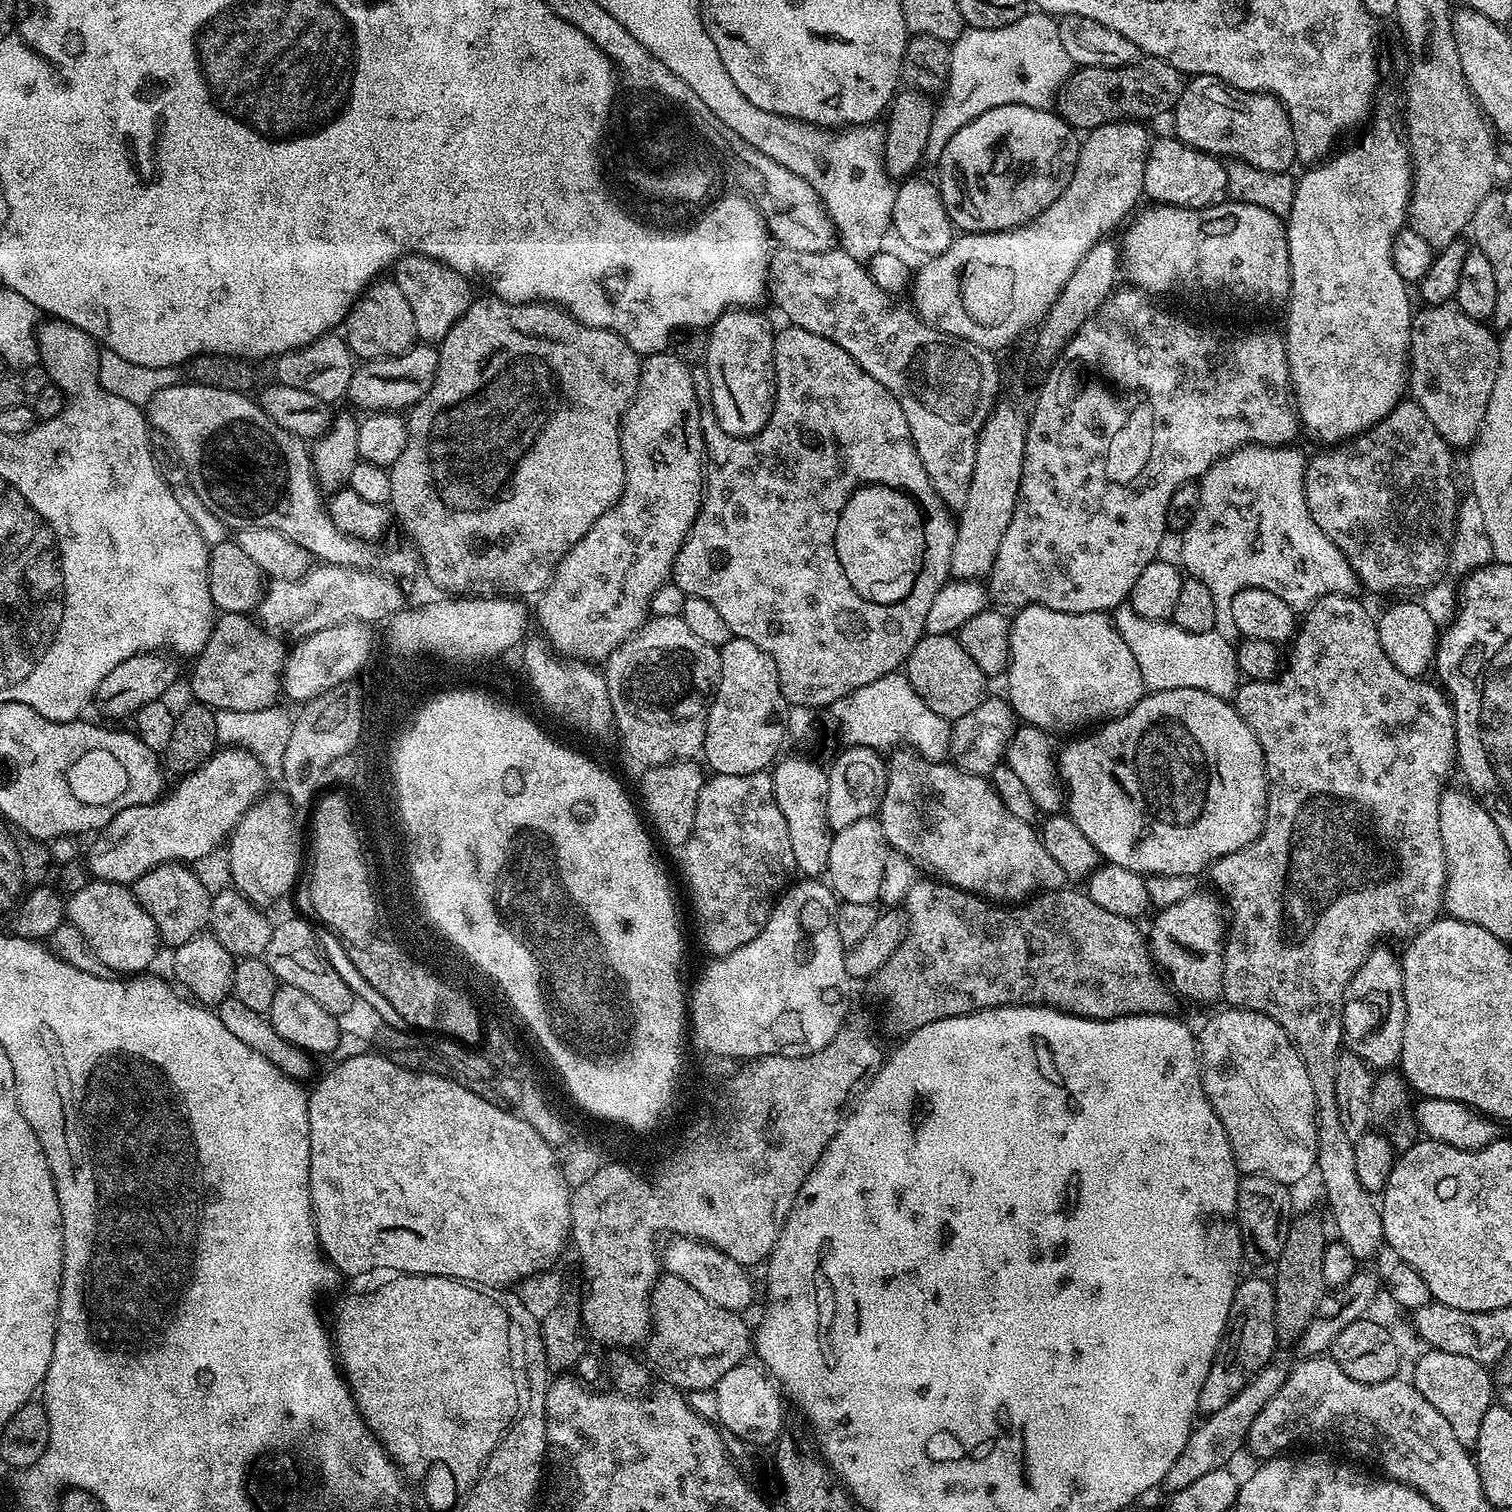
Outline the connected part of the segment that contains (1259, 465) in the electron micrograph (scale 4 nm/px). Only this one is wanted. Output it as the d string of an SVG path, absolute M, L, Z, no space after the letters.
M1245 444L1215 460L1198 481L1198 506L1194 518L1182 533L1184 545L1180 548L1180 556L1184 559L1183 571L1210 589L1214 597L1214 630L1222 634L1222 638L1233 639L1230 609L1234 594L1243 588L1270 590L1270 594L1278 594L1286 606L1297 610L1306 610L1326 594L1356 596L1361 591L1362 585L1350 562L1342 550L1322 534L1306 506L1305 467L1306 456L1296 446Z

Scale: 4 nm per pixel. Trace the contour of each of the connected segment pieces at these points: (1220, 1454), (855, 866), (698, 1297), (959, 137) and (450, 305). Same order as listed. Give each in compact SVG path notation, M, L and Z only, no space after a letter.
M1276 1363L1265 1364L1235 1398L1226 1402L1226 1406L1222 1406L1222 1410L1205 1415L1204 1421L1201 1419L1193 1427L1186 1446L1182 1446L1182 1452L1178 1454L1178 1458L1174 1458L1174 1464L1164 1474L1162 1488L1166 1490L1165 1493L1186 1490L1186 1486L1191 1486L1196 1479L1210 1474L1210 1470L1231 1465L1230 1462L1235 1458L1236 1451L1240 1447L1242 1449L1245 1447L1254 1418L1264 1409L1266 1402L1270 1402L1270 1398L1278 1394L1278 1390L1286 1382L1289 1369Z
M876 818L854 822L854 826L846 826L846 830L833 835L826 880L841 901L867 904L876 904L879 901L882 869L886 867L889 847L880 821Z
M660 1274L656 1277L656 1285L652 1287L652 1297L648 1299L650 1309L650 1331L646 1336L648 1344L647 1363L663 1379L670 1381L673 1386L683 1390L685 1393L704 1392L715 1389L716 1384L728 1370L749 1359L750 1349L754 1344L754 1336L750 1331L750 1324L739 1312L731 1312L722 1306L714 1306L694 1286L682 1282L682 1278Z
M1011 104L994 106L994 110L978 114L978 118L966 122L966 126L962 126L962 130L946 142L938 161L938 187L953 225L967 234L1005 232L1029 224L1050 206L1050 202L1054 202L1054 198L1058 198L1058 194L1062 194L1062 190L1066 190L1066 186L1070 186L1080 157L1081 143L1081 137L1072 125L1052 110Z
M413 254L397 260L394 265L394 279L414 314L416 335L424 342L444 340L454 324L462 318L462 314L466 314L474 299L473 285L466 277L450 270L450 266L440 260L431 260L429 256Z

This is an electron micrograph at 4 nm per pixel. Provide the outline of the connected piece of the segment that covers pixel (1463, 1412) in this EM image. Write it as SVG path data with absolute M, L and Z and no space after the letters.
M1433 1348L1424 1350L1417 1358L1410 1383L1438 1414L1442 1414L1442 1418L1446 1418L1446 1422L1450 1422L1454 1438L1458 1438L1464 1448L1475 1449L1482 1418L1494 1403L1493 1373L1485 1365L1474 1362L1474 1358L1462 1358L1462 1354L1446 1354L1446 1350Z

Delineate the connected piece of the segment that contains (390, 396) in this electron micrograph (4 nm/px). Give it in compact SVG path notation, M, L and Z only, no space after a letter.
M414 346L402 356L389 356L387 360L361 363L350 378L347 399L352 400L353 406L361 408L361 413L364 414L399 413L401 410L411 409L413 404L424 397L426 390L430 390L439 361L440 353L435 347Z

